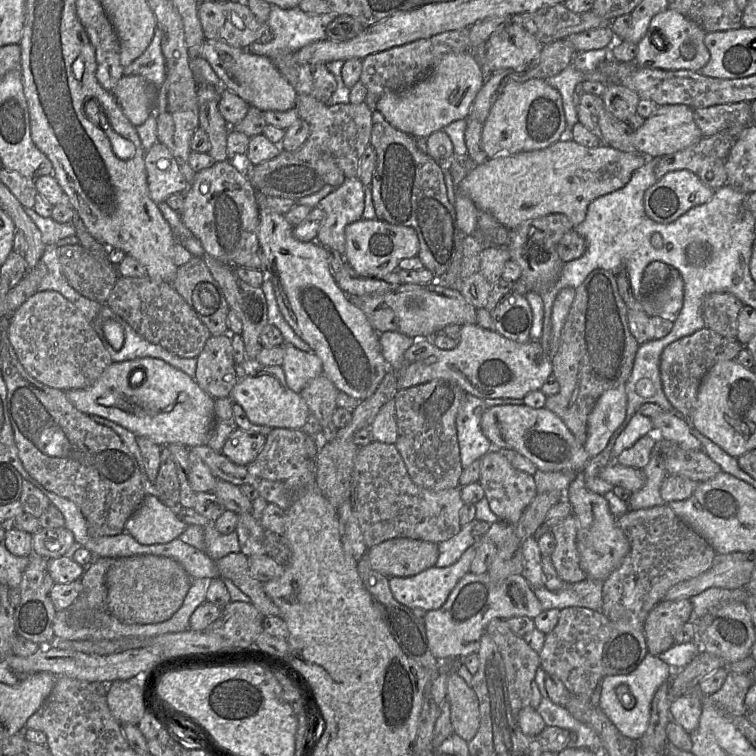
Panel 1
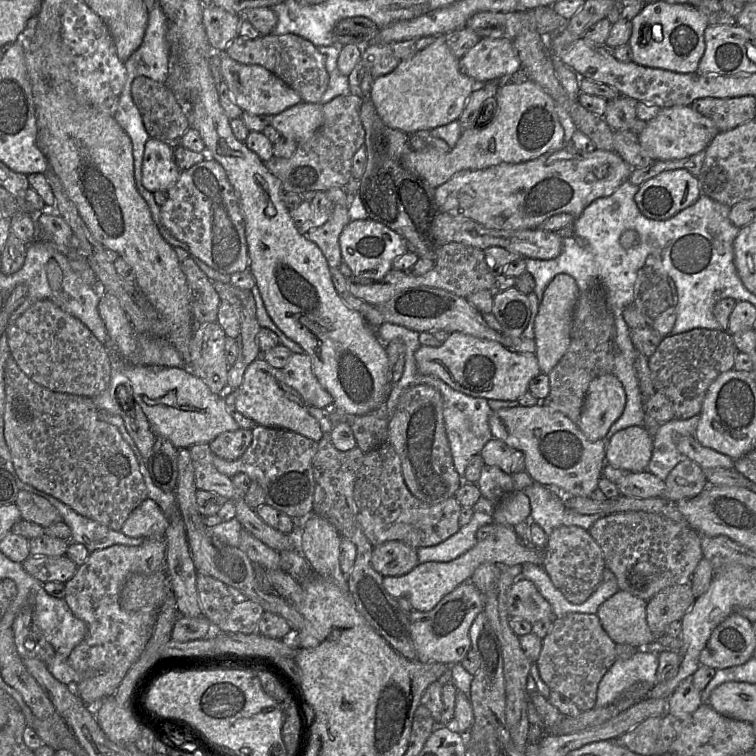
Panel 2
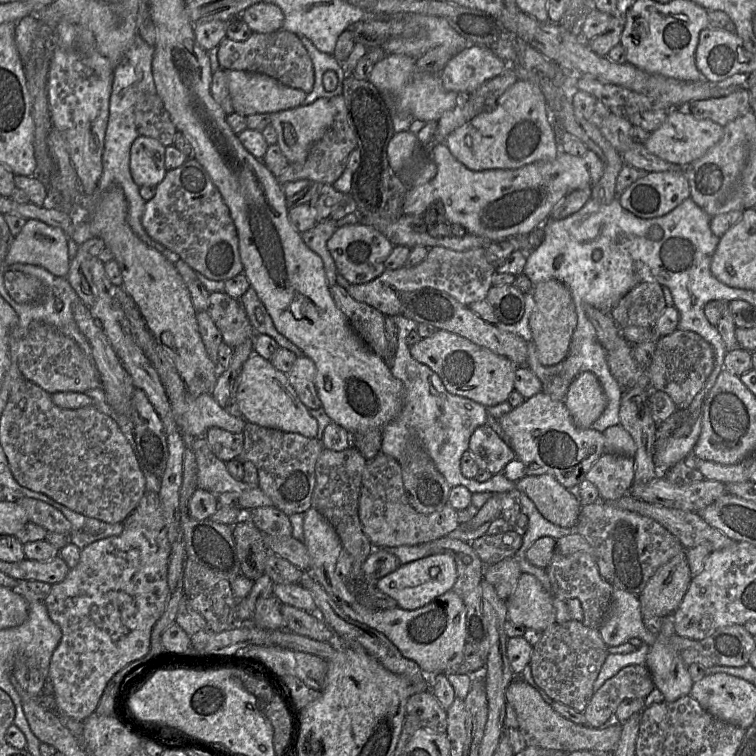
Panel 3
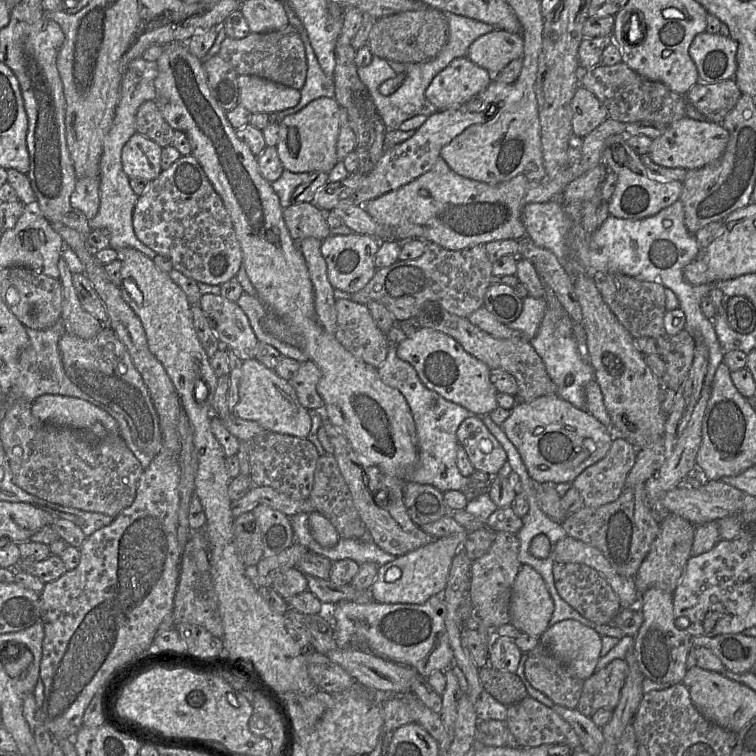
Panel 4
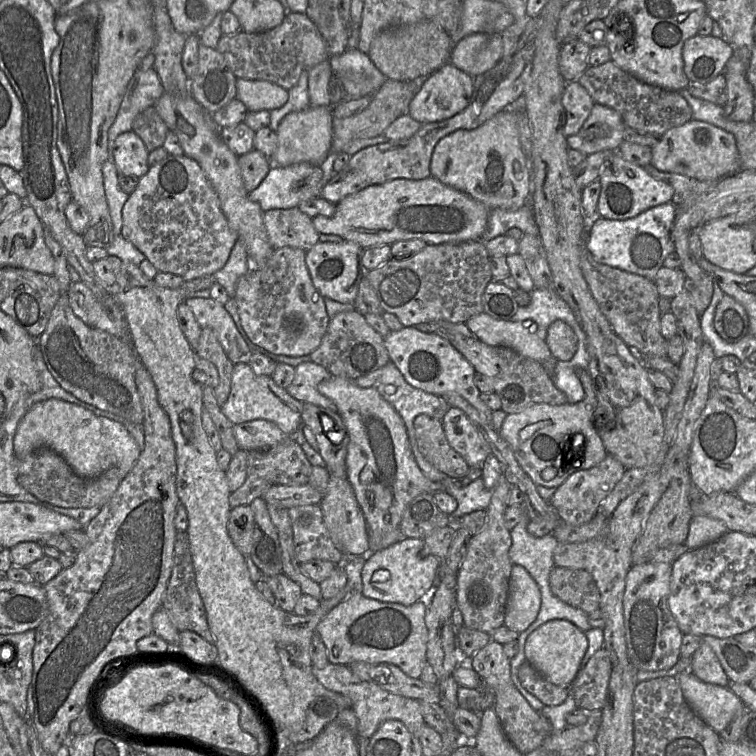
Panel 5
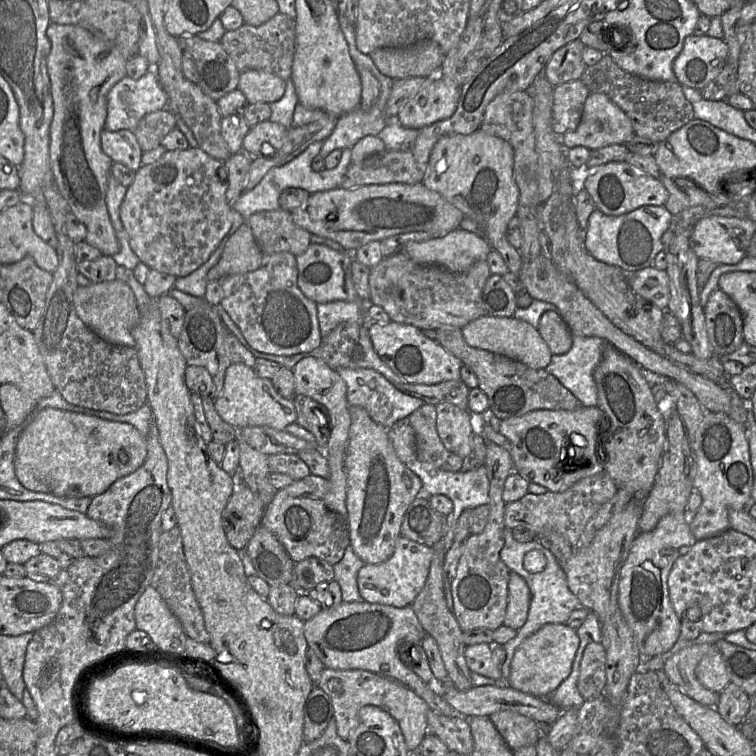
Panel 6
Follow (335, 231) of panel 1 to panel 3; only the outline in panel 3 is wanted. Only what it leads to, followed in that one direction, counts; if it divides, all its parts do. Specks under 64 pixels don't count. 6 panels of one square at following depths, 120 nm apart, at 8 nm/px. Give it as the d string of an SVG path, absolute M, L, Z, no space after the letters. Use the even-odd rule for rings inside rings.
M327 219L318 222L312 229L301 233L304 243L316 254L318 254L324 264L324 270L329 287L336 284L337 269L332 255L327 249L327 241L338 229L336 221Z

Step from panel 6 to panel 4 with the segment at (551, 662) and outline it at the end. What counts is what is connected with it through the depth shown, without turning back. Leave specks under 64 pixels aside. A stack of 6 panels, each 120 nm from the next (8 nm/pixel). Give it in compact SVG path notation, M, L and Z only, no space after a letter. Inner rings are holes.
M567 619L549 626L539 641L575 676L585 680L596 671L601 657L601 637L594 629Z

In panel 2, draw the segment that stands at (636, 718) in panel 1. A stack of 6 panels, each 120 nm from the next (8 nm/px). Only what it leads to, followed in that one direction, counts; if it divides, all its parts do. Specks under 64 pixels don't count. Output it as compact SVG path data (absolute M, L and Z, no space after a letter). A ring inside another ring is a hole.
M637 651L631 658L626 660L616 659L599 682L595 707L600 708L613 704L630 686L639 682L649 684L652 689L656 685L658 665L658 655L649 651Z

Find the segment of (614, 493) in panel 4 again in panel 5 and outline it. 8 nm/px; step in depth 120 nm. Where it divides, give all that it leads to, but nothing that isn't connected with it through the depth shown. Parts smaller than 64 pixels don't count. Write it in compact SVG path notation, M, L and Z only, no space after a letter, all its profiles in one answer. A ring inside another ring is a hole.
M607 454L598 465L571 475L561 486L556 488L548 502L556 510L561 522L573 526L588 523L597 514L601 502L613 491L626 470L620 461Z

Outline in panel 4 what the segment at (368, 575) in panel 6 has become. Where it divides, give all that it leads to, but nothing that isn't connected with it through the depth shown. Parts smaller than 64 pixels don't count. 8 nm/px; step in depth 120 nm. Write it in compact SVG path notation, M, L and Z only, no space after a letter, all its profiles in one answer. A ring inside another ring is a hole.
M463 531L437 539L380 566L370 587L374 602L423 604L430 597L443 593L453 557L463 545L468 532Z

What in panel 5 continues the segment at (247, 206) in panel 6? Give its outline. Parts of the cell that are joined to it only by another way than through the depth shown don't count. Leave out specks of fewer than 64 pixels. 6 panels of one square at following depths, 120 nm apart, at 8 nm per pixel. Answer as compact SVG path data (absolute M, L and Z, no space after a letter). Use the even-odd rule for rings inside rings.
M301 162L290 166L274 166L257 188L249 193L249 198L257 202L265 212L271 209L289 209L297 207L304 200L320 197L323 187L328 183L324 176L315 184L304 184L304 179L311 173L313 165Z

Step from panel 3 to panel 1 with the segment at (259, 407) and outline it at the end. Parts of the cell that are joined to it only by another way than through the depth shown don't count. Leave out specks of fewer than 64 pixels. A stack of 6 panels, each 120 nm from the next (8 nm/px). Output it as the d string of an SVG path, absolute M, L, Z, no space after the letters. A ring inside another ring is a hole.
M259 365L254 373L240 379L231 392L232 400L240 405L251 423L275 428L302 429L310 410L300 393L292 391L286 382L282 366Z

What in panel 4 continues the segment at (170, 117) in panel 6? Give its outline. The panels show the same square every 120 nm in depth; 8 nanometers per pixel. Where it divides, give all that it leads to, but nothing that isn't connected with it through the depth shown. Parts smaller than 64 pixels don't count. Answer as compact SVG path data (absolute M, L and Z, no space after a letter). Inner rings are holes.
M154 100L141 104L135 120L136 131L154 141L161 148L171 145L174 130L163 118Z

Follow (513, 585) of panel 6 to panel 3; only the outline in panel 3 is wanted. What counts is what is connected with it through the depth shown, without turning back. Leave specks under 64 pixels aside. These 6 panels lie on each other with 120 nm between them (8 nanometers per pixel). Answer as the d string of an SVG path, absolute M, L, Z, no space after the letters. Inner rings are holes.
M521 574L506 604L508 619L526 629L544 632L556 623L556 609L550 594L531 574Z

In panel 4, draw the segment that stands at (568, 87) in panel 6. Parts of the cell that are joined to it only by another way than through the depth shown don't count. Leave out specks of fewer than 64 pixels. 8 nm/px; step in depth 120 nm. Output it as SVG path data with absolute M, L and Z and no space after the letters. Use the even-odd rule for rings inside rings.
M578 86L571 99L572 133L582 138L609 117L608 111L599 99L588 89Z

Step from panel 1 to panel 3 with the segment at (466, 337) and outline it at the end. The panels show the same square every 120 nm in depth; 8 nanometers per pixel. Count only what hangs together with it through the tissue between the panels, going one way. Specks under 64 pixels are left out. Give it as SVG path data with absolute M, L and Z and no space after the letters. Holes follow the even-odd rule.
M435 330L430 337L411 345L410 354L436 373L449 393L466 397L485 407L507 402L508 396L514 391L518 366L508 358L457 334Z

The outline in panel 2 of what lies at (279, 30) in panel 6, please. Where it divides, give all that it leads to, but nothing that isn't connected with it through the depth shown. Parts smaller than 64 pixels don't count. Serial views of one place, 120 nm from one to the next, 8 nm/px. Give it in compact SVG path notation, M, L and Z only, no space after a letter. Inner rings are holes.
M293 33L267 34L256 39L239 36L224 52L237 62L265 67L297 91L304 102L319 103L329 84L324 56L311 41Z

